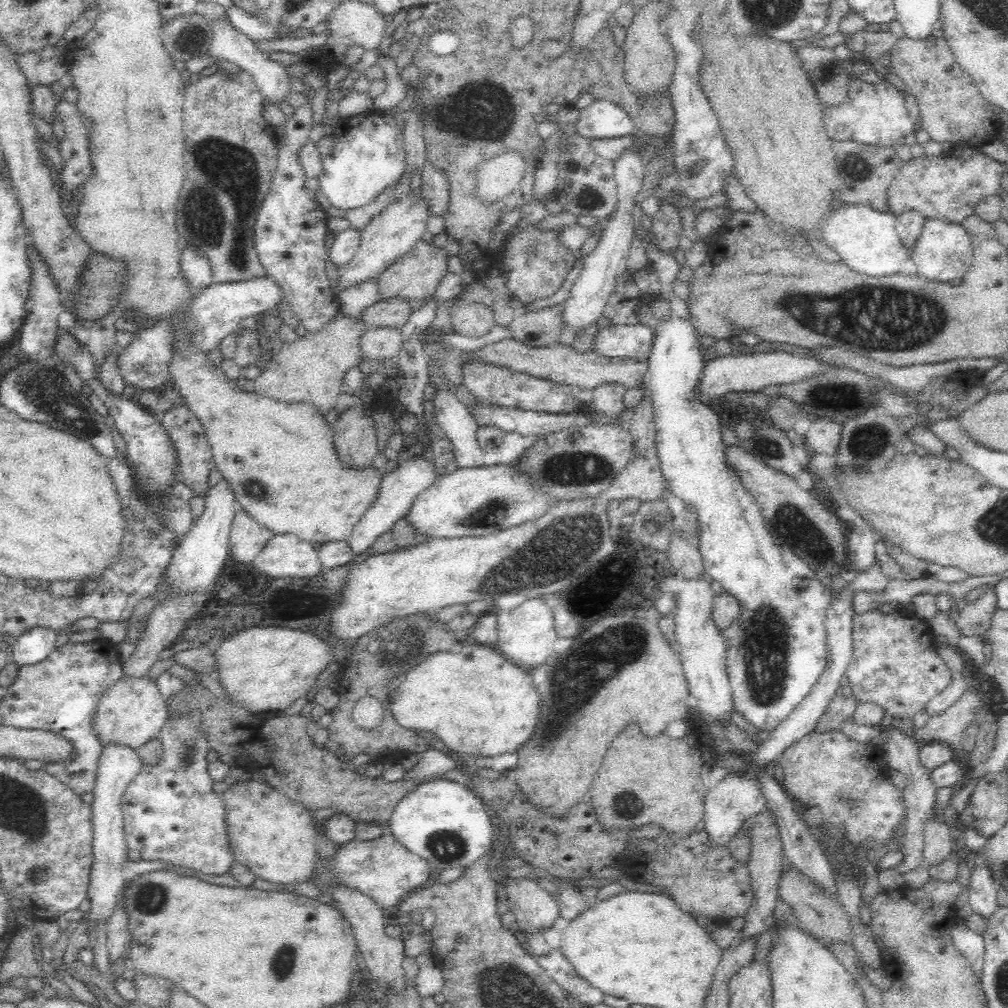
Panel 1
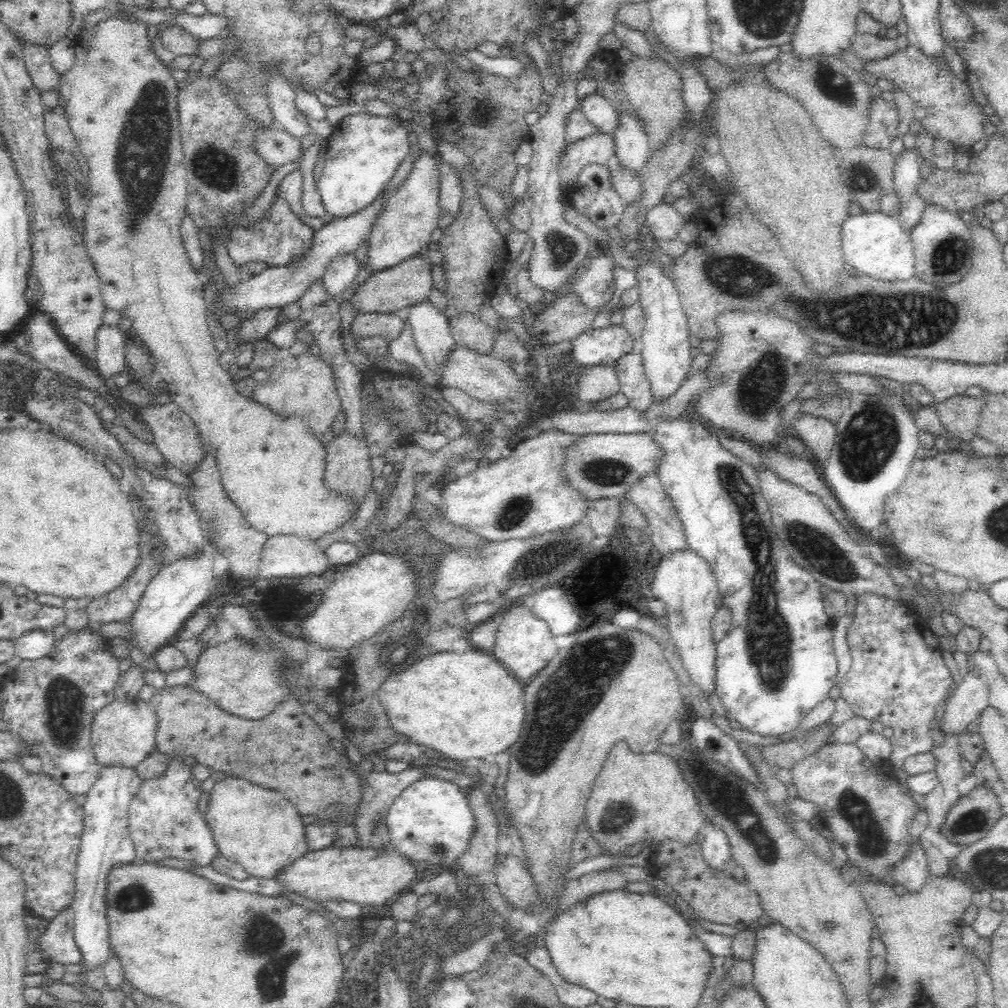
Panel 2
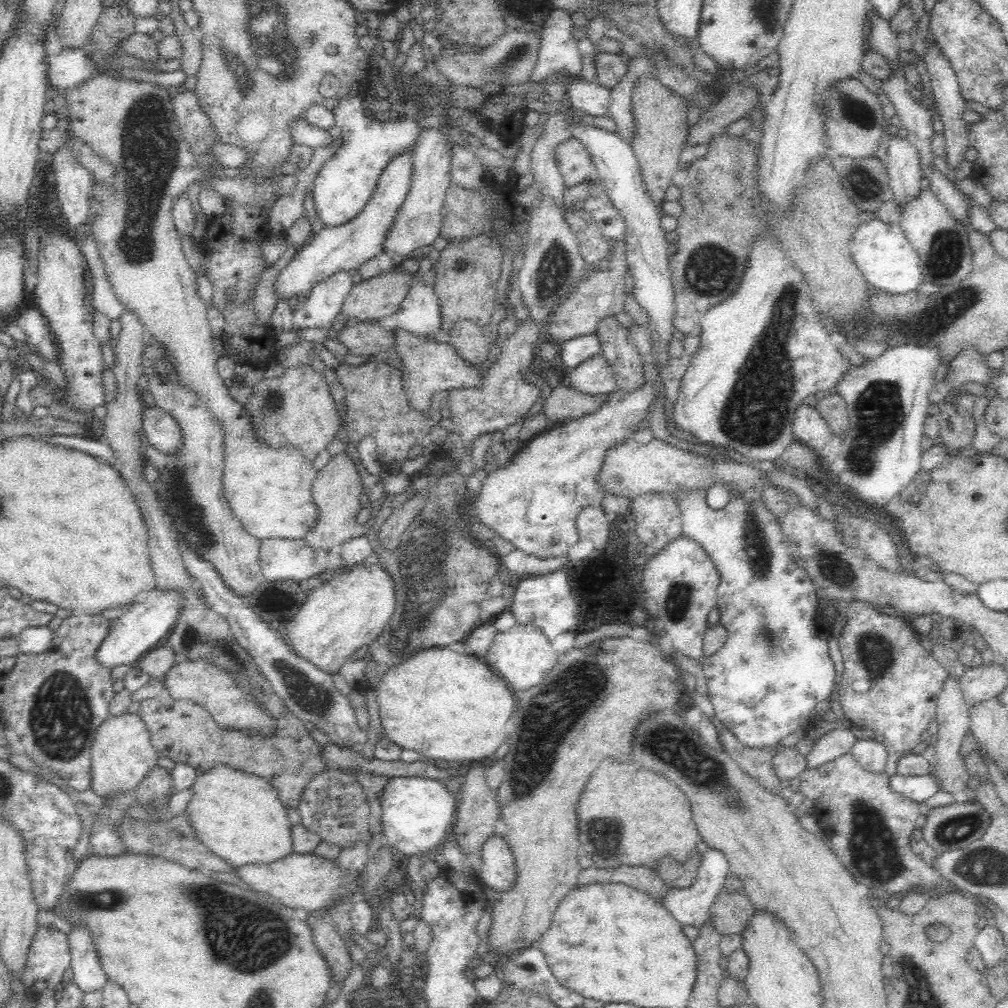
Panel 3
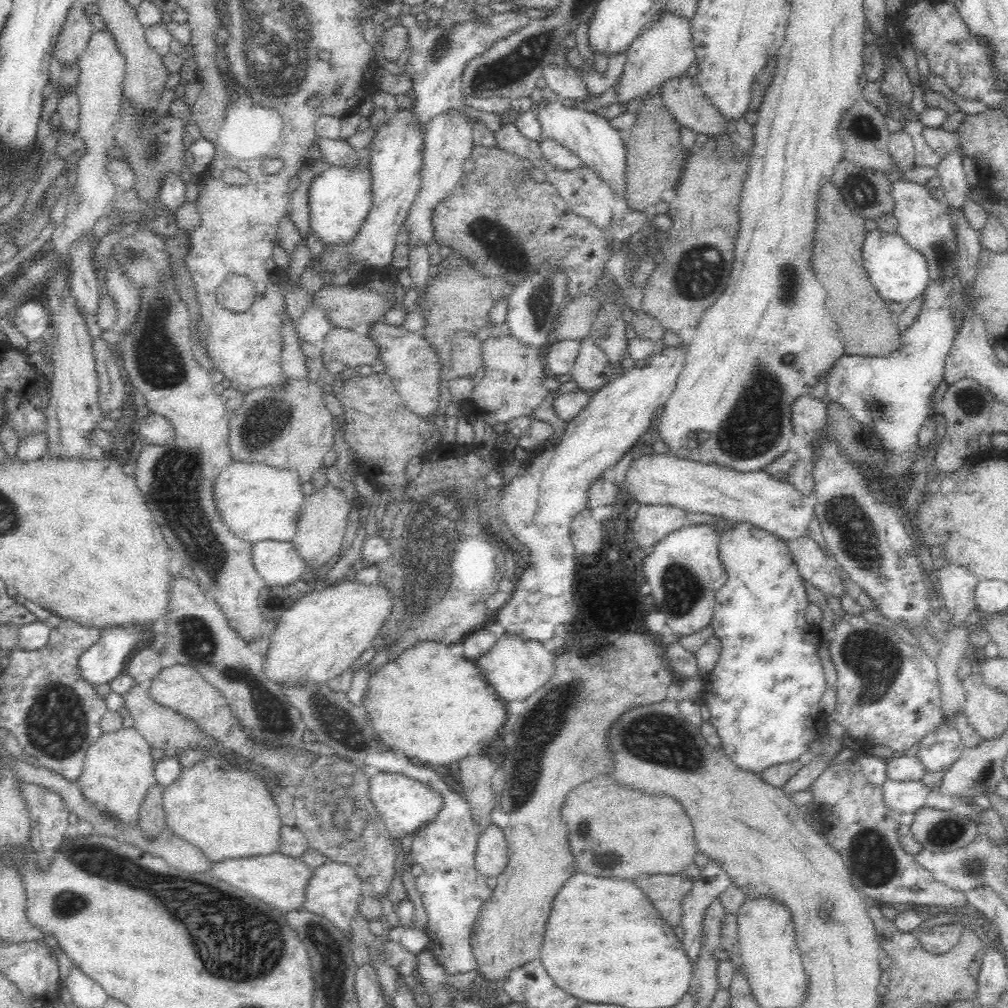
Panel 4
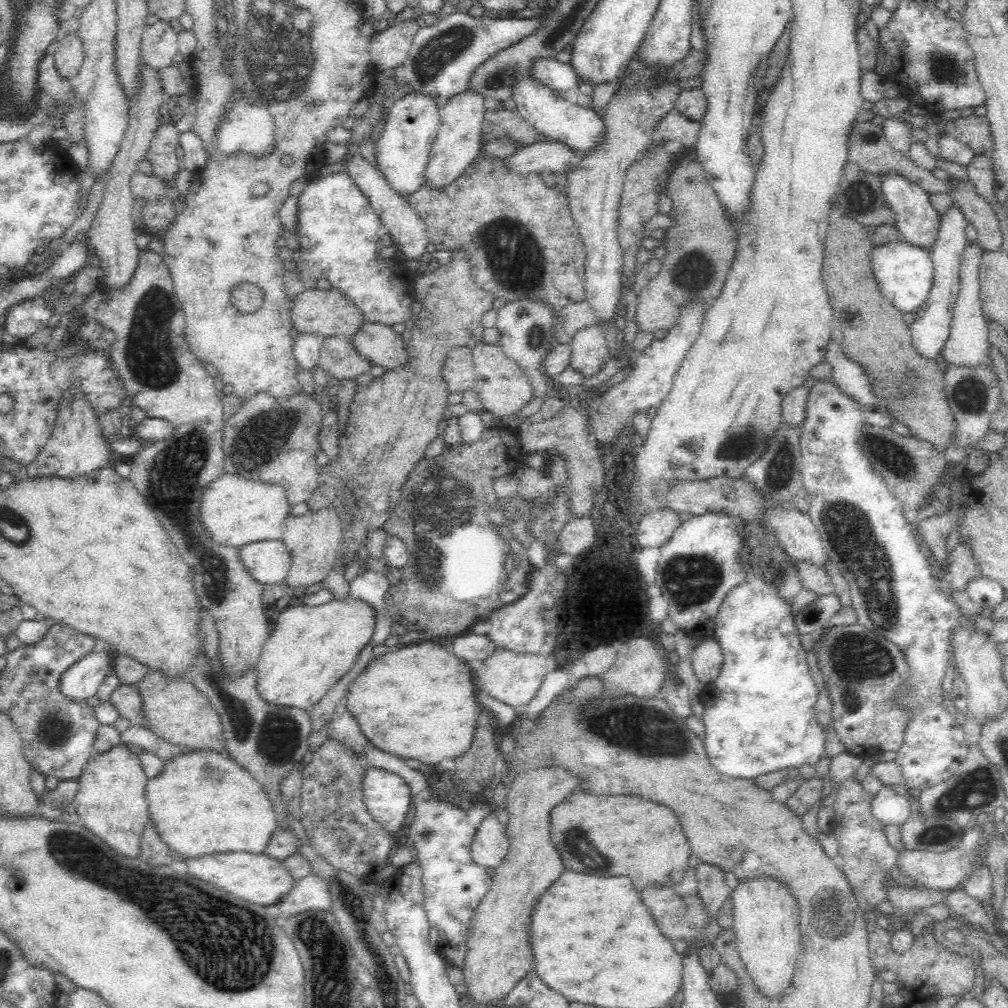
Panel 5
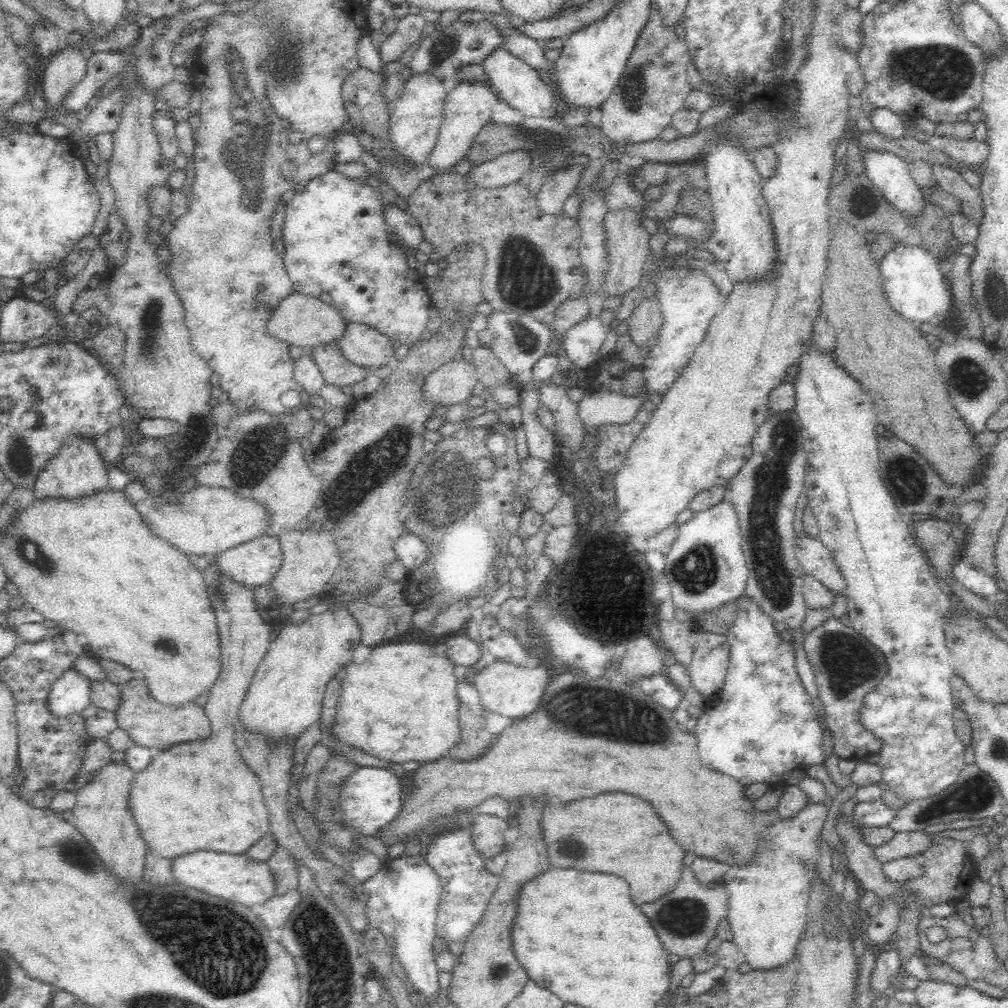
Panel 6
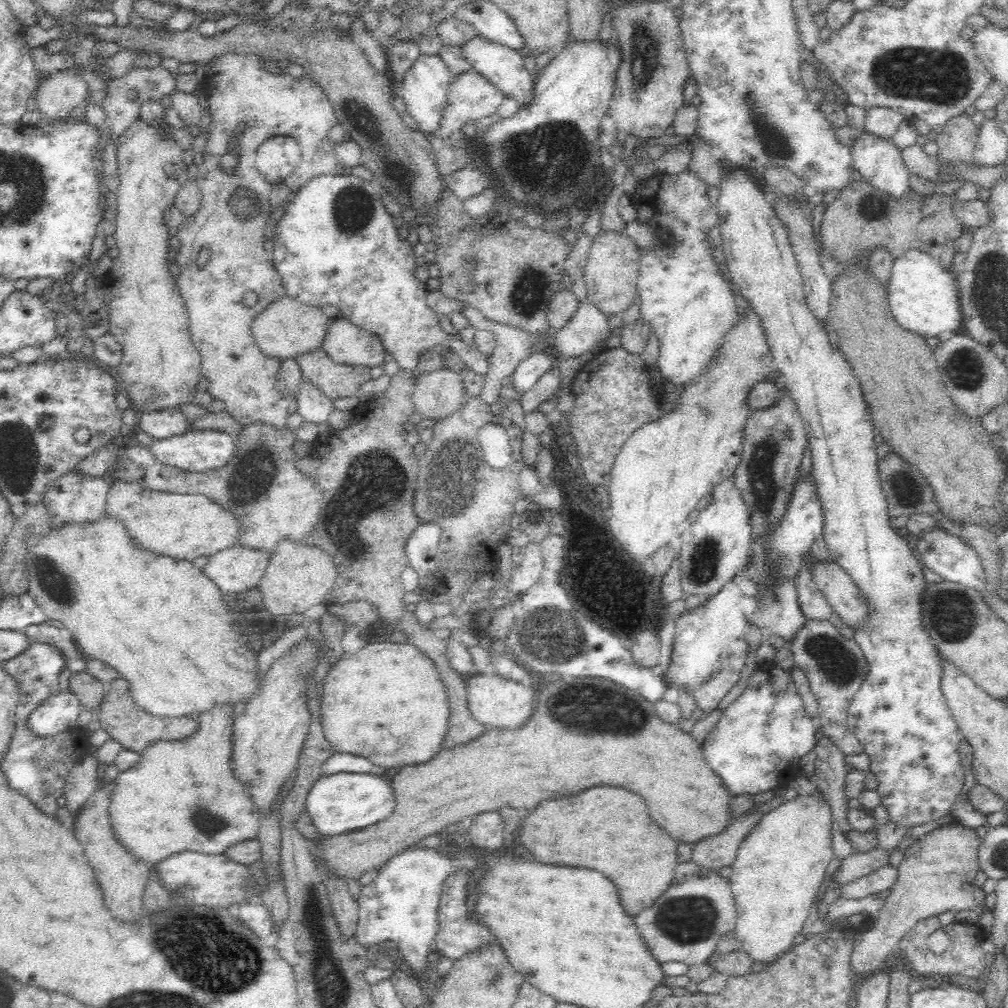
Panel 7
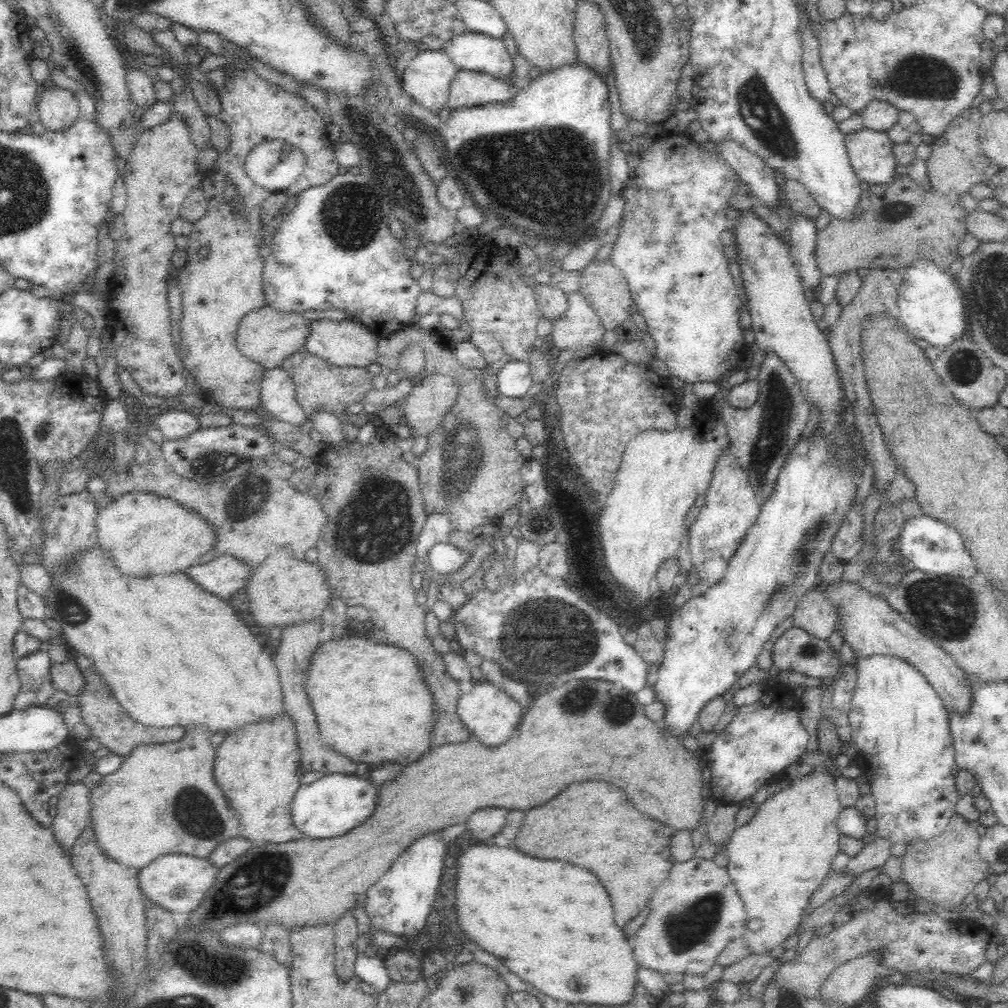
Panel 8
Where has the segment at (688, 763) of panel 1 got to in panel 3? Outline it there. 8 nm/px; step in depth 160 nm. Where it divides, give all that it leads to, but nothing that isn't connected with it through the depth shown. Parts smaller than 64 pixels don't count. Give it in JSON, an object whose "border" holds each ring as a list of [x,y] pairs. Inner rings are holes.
{"border":[[[606,758],[588,780],[578,804],[578,838],[581,853],[590,855],[596,868],[618,868],[620,865],[649,865],[666,855],[683,861],[700,841],[698,826],[692,820],[692,806],[686,794],[672,784],[664,774],[648,768],[638,768],[634,762]]]}

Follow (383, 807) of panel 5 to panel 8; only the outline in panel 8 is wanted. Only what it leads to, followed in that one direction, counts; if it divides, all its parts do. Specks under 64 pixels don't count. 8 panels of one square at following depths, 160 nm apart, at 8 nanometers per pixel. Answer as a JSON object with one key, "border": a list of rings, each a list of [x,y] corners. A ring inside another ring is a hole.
{"border":[[[361,772],[325,774],[311,784],[301,784],[292,802],[294,825],[304,831],[304,836],[334,838],[366,822],[378,804],[379,786]]]}

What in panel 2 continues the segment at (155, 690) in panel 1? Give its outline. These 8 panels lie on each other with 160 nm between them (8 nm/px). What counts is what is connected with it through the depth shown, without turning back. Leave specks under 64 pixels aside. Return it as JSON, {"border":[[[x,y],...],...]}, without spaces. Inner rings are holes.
{"border":[[[138,695],[132,698],[115,697],[106,703],[94,715],[91,726],[91,742],[100,763],[100,768],[108,763],[136,767],[140,778],[157,777],[168,766],[169,755],[155,744],[155,735],[159,726],[158,713],[150,705],[150,700],[142,700]]]}

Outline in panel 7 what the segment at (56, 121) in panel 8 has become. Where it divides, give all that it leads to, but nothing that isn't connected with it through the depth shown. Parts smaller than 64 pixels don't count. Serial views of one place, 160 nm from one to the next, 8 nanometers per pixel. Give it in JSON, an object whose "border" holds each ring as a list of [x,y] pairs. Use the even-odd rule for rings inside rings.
{"border":[[[76,64],[73,68],[62,68],[47,75],[38,83],[34,98],[38,101],[38,111],[46,122],[60,120],[70,115],[88,97],[90,89],[82,78]]]}

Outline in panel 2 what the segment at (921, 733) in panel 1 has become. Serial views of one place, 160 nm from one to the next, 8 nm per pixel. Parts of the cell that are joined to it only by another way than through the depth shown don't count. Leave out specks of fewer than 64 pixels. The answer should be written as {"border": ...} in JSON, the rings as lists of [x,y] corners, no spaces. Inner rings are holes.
{"border":[[[972,669],[962,676],[955,693],[945,704],[942,720],[938,723],[945,737],[967,733],[969,724],[981,718],[982,711],[989,705],[989,688]]]}

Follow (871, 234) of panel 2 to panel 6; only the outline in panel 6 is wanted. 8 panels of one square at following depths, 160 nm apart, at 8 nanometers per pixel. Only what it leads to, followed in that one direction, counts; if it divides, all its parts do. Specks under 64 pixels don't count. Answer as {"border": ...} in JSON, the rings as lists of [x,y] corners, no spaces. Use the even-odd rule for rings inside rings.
{"border":[[[897,243],[879,260],[877,269],[890,306],[914,324],[930,322],[936,315],[946,315],[952,311],[953,298],[943,283],[937,259],[924,248]]]}

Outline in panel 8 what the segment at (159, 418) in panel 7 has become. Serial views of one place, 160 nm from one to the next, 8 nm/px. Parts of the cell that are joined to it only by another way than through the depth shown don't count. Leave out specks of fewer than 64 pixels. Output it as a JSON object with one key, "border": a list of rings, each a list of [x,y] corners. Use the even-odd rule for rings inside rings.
{"border":[[[169,409],[156,416],[150,415],[149,425],[156,426],[166,440],[184,438],[199,429],[196,415],[188,411]]]}

